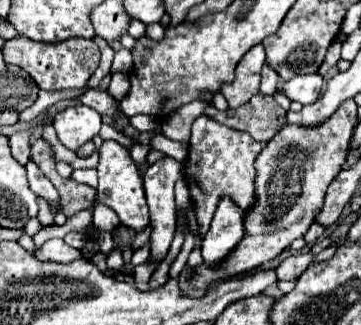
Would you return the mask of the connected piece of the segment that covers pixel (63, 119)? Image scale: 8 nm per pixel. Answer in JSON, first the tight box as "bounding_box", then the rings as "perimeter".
{"bounding_box":[53,104,101,150],"perimeter":[[[79,104],[59,112],[53,120],[53,126],[57,130],[59,142],[69,150],[77,150],[79,146],[83,146],[85,142],[99,134],[101,116],[89,106]]]}

